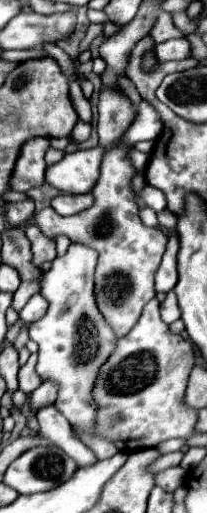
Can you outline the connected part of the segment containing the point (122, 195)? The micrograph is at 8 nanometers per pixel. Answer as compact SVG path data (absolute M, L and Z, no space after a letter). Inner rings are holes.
M103 87L99 93L99 145L105 149L101 161L101 177L93 189L95 203L75 215L63 217L57 215L51 207L35 213L35 225L49 239L57 235L67 235L73 243L81 243L95 249L99 253L99 263L95 271L95 297L99 303L99 311L103 317L115 327L117 337L127 335L137 323L145 303L155 297L155 271L165 253L167 237L161 229L145 227L139 219L139 205L135 199L135 191L131 189L131 179L135 177L135 167L129 159L129 145L121 141L125 131L135 121L135 107L129 97L111 87Z

